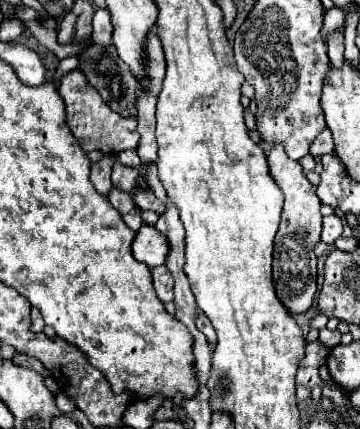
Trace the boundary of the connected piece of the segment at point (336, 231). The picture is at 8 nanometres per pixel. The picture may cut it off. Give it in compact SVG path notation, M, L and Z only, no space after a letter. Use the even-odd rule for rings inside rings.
M332 214L332 216L324 216L322 218L322 242L326 244L334 244L336 238L342 236L342 220L340 216Z

